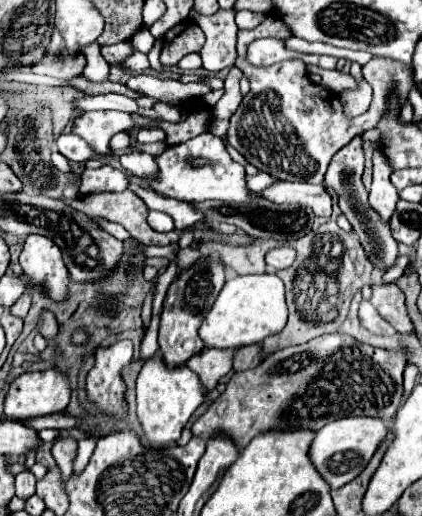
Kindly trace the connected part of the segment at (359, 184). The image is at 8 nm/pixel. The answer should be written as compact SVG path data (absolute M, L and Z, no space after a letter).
M355 137L349 145L345 145L341 151L337 151L333 155L329 169L325 173L325 185L329 185L337 193L337 205L339 205L341 213L349 219L353 233L359 237L359 243L363 245L367 259L371 261L373 269L377 269L379 273L385 273L397 261L397 241L391 237L389 225L383 225L383 221L379 221L379 213L375 213L371 209L371 205L367 203L367 189L363 187L363 181L361 181L363 163L365 163L365 159L363 159L363 139Z

